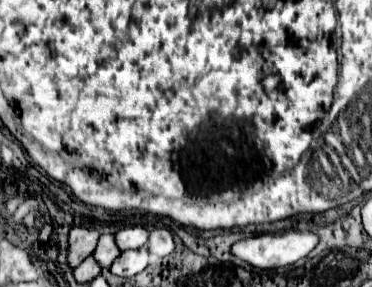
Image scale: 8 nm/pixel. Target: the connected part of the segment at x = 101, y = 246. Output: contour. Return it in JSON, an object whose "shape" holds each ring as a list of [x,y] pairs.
{"shape":[[[102,235],[98,241],[98,247],[96,247],[96,253],[92,253],[92,255],[96,257],[96,261],[102,267],[110,267],[112,261],[120,255],[120,249],[114,241],[114,235]]]}

